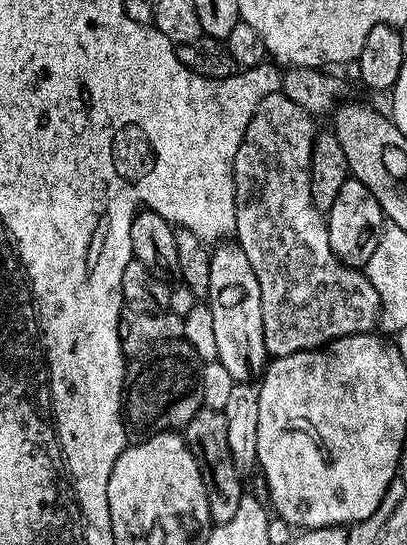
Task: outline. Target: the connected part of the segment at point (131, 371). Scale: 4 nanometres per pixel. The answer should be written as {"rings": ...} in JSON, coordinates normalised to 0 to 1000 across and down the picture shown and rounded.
{"rings":[[[428,622],[334,659],[342,661],[310,675],[302,692],[300,756],[310,789],[332,802],[359,802],[457,785],[499,745],[499,666],[486,648],[450,622]]]}

